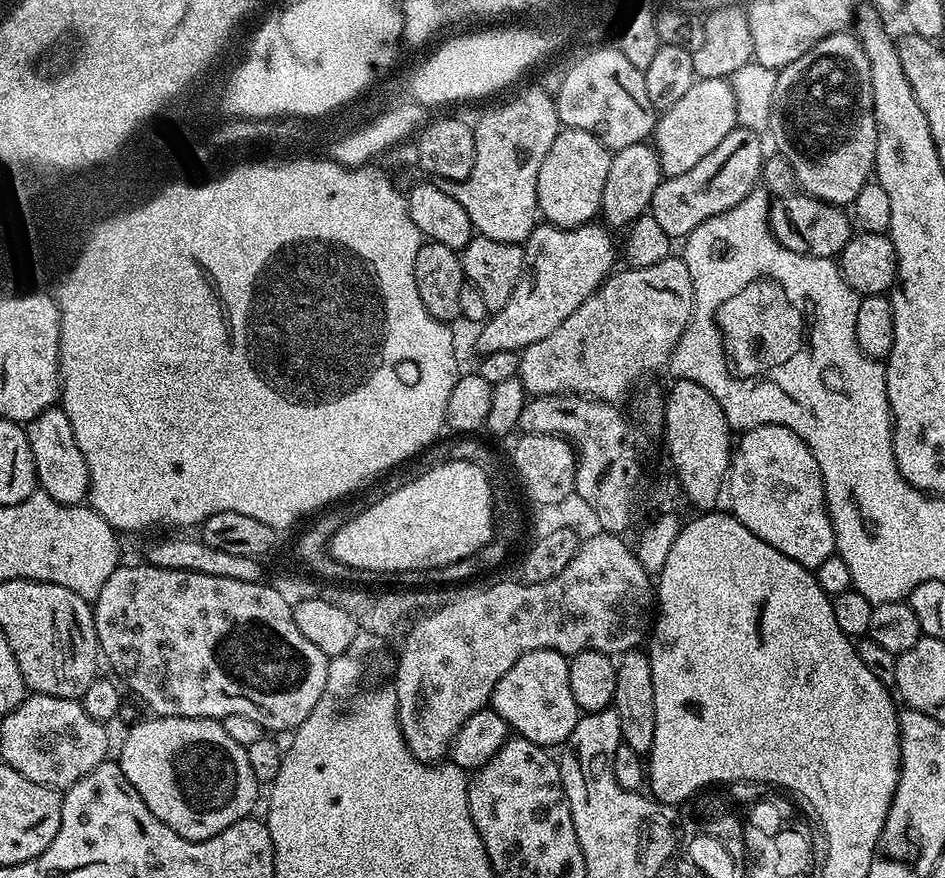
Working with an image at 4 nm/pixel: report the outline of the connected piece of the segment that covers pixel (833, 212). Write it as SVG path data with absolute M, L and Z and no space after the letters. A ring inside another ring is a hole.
M803 194L775 197L768 210L768 228L786 250L827 260L839 257L854 235L853 221L843 207Z

